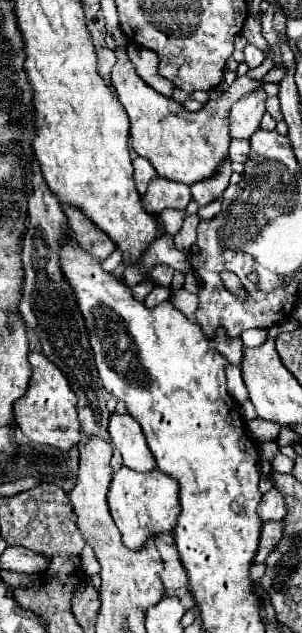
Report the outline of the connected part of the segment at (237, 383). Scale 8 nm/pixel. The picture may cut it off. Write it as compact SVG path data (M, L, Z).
M227 364L225 376L227 376L227 390L229 390L229 394L237 402L243 402L247 398L247 390L245 390L245 384L243 384L243 378L241 378L241 368L233 366L233 364Z

